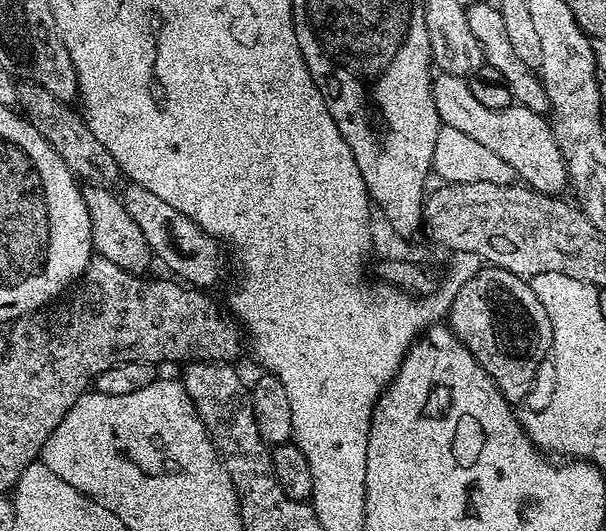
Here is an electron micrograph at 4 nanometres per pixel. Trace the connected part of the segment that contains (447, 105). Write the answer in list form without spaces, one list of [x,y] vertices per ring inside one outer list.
[[[439,72],[433,82],[434,102],[442,125],[471,136],[476,143],[495,152],[529,188],[538,193],[557,196],[563,194],[565,188],[567,190],[569,177],[566,161],[555,141],[553,126],[543,114],[517,103],[511,103],[506,109],[484,107],[484,103],[472,95],[470,81],[451,73]]]

